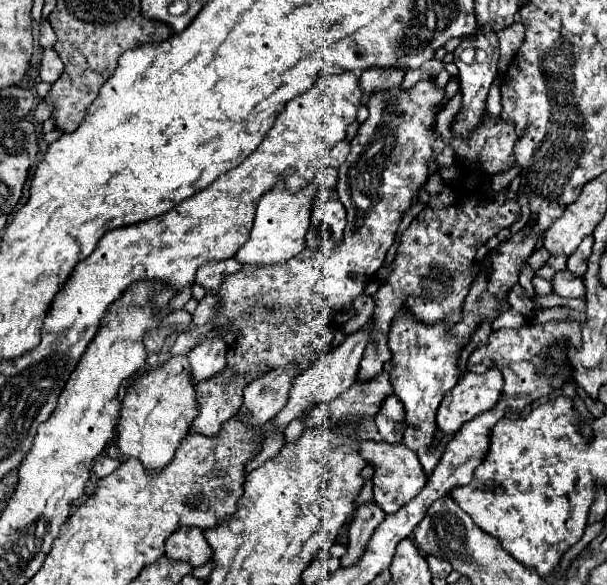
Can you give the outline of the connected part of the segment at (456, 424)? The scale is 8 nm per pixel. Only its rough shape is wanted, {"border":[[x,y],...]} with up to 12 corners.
{"border":[[499,369],[467,371],[437,411],[435,445],[495,407]]}

